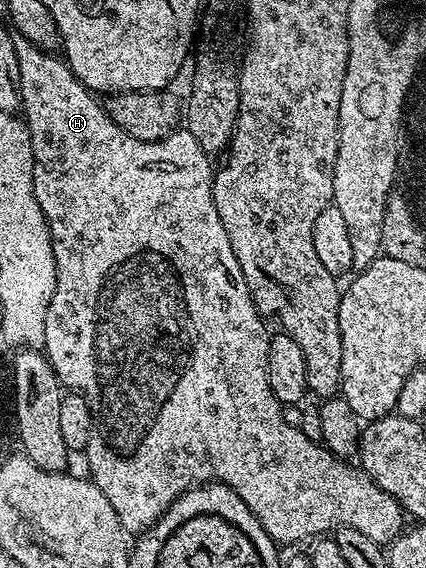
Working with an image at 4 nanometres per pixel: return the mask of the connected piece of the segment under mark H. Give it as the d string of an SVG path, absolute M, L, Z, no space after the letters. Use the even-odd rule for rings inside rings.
M21 38L17 40L17 57L23 92L27 97L23 104L23 119L29 127L33 151L33 193L49 227L57 271L55 294L45 319L43 351L62 385L84 396L91 406L93 433L83 453L84 459L89 459L88 475L93 484L103 490L107 502L111 502L111 510L119 514L119 522L125 527L126 533L140 534L152 528L153 523L169 509L169 505L174 504L198 482L216 482L226 484L235 490L235 494L239 494L239 498L243 498L251 514L259 518L263 530L267 530L269 537L278 545L297 544L308 536L320 537L328 533L325 532L328 528L354 528L359 530L359 534L367 534L371 542L382 546L391 545L406 527L401 505L395 498L391 498L391 494L387 494L387 490L379 490L377 483L360 467L353 465L352 468L348 459L330 452L324 443L307 438L300 427L288 425L283 418L283 405L277 401L275 394L271 394L271 382L267 382L267 350L271 332L265 329L261 321L264 320L262 313L258 312L247 290L239 258L235 258L235 250L231 250L231 242L227 238L227 230L223 230L219 210L215 210L215 168L209 165L210 153L205 152L199 142L195 142L188 130L178 130L161 140L131 138L131 134L123 132L119 126L115 126L115 122L111 122L102 101L78 82L60 55L45 52L31 41Z

